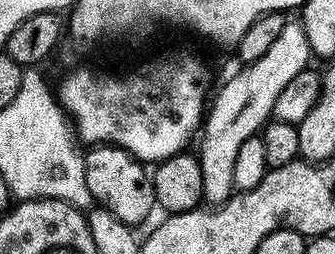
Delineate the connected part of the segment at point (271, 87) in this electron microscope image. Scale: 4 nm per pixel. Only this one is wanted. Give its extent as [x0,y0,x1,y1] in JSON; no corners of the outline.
[198,21,314,204]

